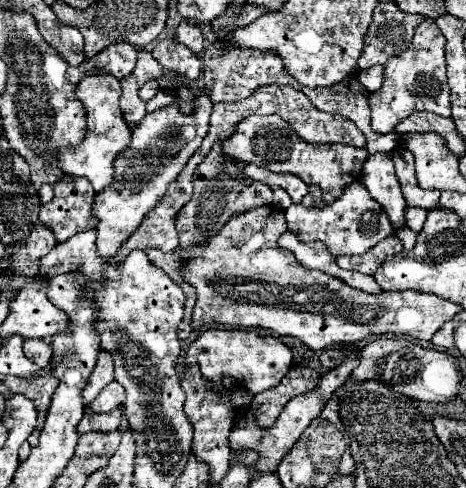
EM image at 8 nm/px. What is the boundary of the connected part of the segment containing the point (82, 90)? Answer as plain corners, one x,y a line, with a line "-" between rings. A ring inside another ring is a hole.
109,75
85,77
77,85
77,99
83,103
83,107
87,111
89,131
85,135
85,141
81,141
81,145
77,145
73,149
61,149
61,153
59,153
61,169
67,175
89,179
91,185
95,187
95,191
105,189
105,185
109,185
109,181
113,181
113,157
117,157
117,153
121,153
121,149
125,149
125,145
129,145
131,129
123,121
123,115
119,109
119,95
121,95
121,85
115,77
109,77

